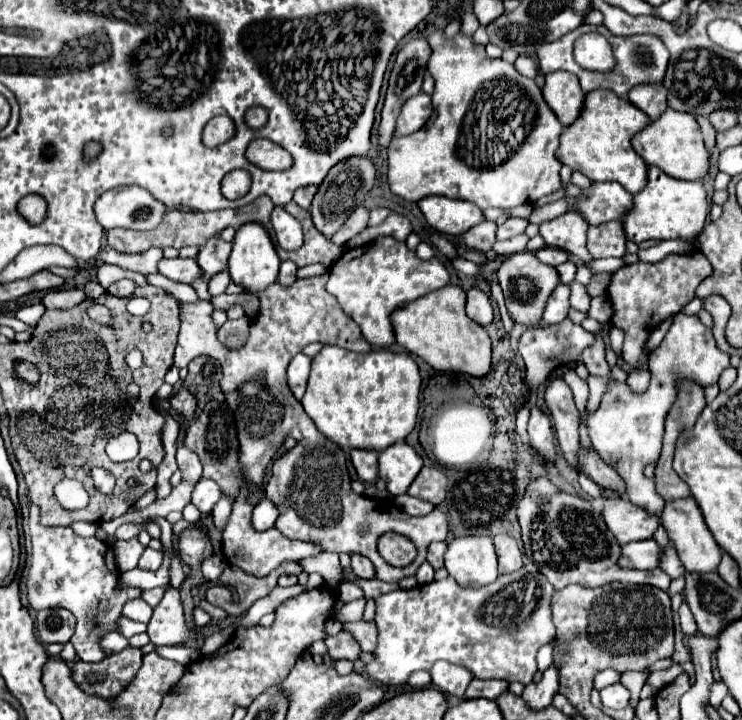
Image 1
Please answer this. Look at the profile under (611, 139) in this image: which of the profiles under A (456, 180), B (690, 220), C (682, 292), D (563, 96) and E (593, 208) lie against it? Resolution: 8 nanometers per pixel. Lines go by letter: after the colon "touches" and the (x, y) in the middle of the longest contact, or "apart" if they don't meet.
A: touches (558, 147)
B: touches (646, 183)
C: apart
D: touches (581, 112)
E: touches (617, 183)

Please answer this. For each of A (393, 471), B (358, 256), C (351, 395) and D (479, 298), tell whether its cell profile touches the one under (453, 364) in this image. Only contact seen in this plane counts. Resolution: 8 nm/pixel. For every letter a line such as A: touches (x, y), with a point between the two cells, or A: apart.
A: apart
B: touches (412, 301)
C: touches (410, 354)
D: touches (469, 316)

